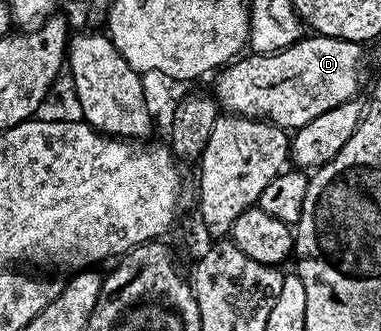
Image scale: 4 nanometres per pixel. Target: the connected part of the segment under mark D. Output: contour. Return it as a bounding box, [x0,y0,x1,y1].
[212,35,362,131]

